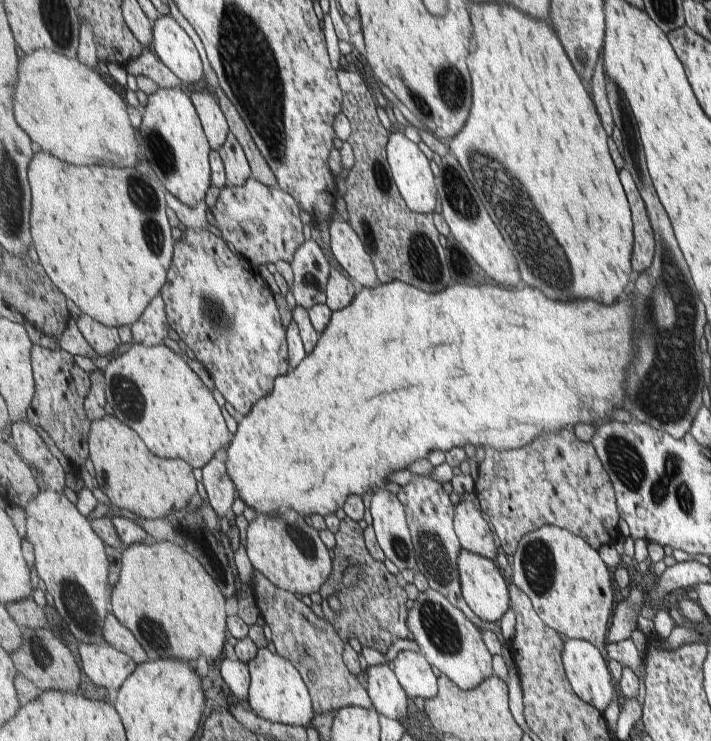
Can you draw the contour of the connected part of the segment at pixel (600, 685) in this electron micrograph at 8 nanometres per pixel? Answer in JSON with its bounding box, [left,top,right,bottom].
[563,637,622,713]

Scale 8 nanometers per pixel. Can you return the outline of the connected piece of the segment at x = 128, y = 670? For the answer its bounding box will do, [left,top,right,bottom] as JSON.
[79,641,138,690]

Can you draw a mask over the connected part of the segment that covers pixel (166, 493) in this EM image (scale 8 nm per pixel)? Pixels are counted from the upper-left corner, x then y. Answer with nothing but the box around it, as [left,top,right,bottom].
[89,416,197,519]

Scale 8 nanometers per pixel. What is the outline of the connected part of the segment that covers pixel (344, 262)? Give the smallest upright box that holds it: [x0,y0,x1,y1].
[328,217,379,288]

